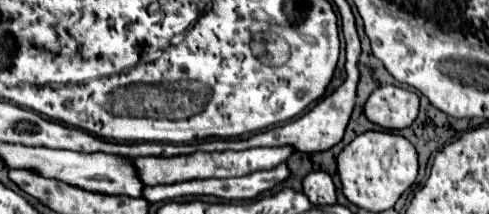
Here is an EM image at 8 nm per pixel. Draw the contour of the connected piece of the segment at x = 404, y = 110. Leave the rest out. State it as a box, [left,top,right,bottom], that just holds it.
[364,86,418,130]

